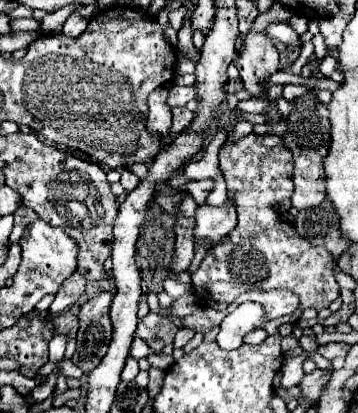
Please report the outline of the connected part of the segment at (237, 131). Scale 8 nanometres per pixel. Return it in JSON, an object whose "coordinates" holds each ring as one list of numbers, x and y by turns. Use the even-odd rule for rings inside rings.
{"coordinates":[[244,119,238,121,236,127,234,127,234,131,232,131,232,135,226,139,226,143,232,143,232,141,238,141,240,137,246,137,248,133,252,133,252,127,254,125,250,121,244,121]]}

